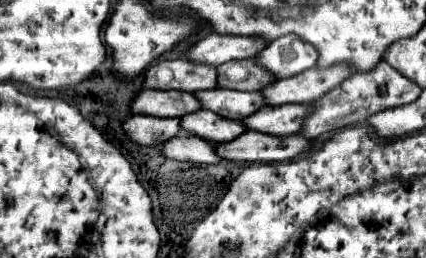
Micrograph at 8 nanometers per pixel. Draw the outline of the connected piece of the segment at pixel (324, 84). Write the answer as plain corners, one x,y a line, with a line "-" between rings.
331,65
325,69
307,69
299,75
279,79
265,87
261,93
265,93
265,99
269,105
283,105
283,103
313,103
319,97
323,97
325,91
335,89
339,81
345,81
349,77
349,69
343,65

